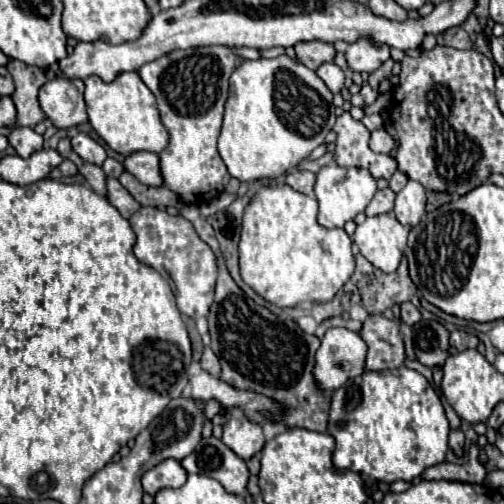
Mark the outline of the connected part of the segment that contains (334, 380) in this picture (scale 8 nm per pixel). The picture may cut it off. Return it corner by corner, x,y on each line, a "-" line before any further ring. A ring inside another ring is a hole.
329,328
315,354
313,380
321,392
341,388
349,378
361,376
367,366
367,346
359,332
347,328

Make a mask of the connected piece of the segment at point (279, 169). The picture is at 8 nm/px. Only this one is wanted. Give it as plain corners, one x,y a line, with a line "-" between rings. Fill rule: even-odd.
289,56
243,60
229,84
231,96
225,104
219,154
229,174
239,182
277,180
309,158
335,124
333,94
325,82

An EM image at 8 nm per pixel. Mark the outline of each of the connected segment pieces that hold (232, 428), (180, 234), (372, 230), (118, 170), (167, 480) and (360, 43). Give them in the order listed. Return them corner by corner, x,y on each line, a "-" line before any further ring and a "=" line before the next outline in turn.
231,416
223,424
221,440
243,460
249,460
253,454
257,454
265,446
261,426
247,420
245,416
=
143,206
129,218
129,224
137,236
133,246
135,256
143,262
153,266
171,286
177,306
181,314
189,318
201,318
209,314
209,306
213,304
213,290
217,282
217,256
209,250
209,244
203,242
193,224
183,218
181,214
169,214
155,206
=
379,214
357,226
353,242
375,268
391,274
401,262
409,230
393,214
=
107,158
101,168
103,168
103,172
105,172
107,176
111,176
111,178
119,178
119,176
123,174
123,170
125,170
123,164
121,164
119,160
115,160
115,158
=
165,460
161,464
157,464
155,468
151,468
145,476
143,476
143,490
149,496
155,496
157,490
161,488
179,488
183,486
187,480
187,472
181,468
179,460
=
361,38
347,46
347,62
349,70
353,72
373,72
377,70
385,60
389,60
389,46
373,46
369,40

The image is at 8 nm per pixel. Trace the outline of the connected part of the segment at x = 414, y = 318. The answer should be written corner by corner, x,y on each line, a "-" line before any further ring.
403,302
403,304
401,304
401,320
403,320
405,324
413,326
413,324
417,324
417,322
421,320
421,314
417,312
417,308
415,308
411,302

